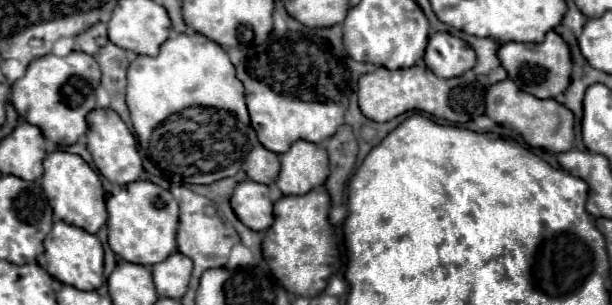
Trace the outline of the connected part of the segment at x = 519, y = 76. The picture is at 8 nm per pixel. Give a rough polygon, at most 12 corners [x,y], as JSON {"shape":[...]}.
{"shape":[[548,31],[542,43],[504,43],[502,67],[540,99],[570,85],[570,51]]}

